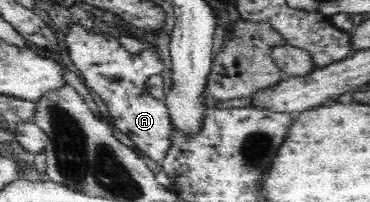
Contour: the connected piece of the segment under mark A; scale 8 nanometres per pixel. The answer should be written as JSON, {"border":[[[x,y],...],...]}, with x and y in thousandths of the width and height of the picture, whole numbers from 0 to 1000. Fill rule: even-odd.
{"border":[[[192,104],[176,178],[178,243],[195,312],[216,351],[235,441],[270,470],[289,520],[311,629],[357,688],[381,762],[411,797],[435,802],[465,718],[465,604],[443,495],[408,480],[389,446],[400,381],[443,351],[443,312],[427,243],[389,208],[386,248],[357,272],[297,163],[254,163],[222,139],[208,104]]]}

